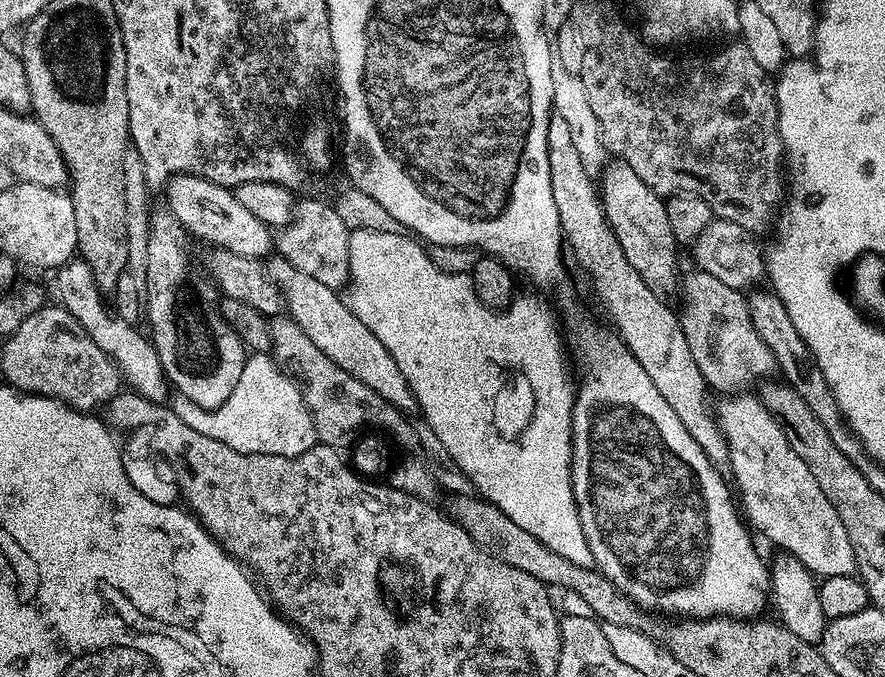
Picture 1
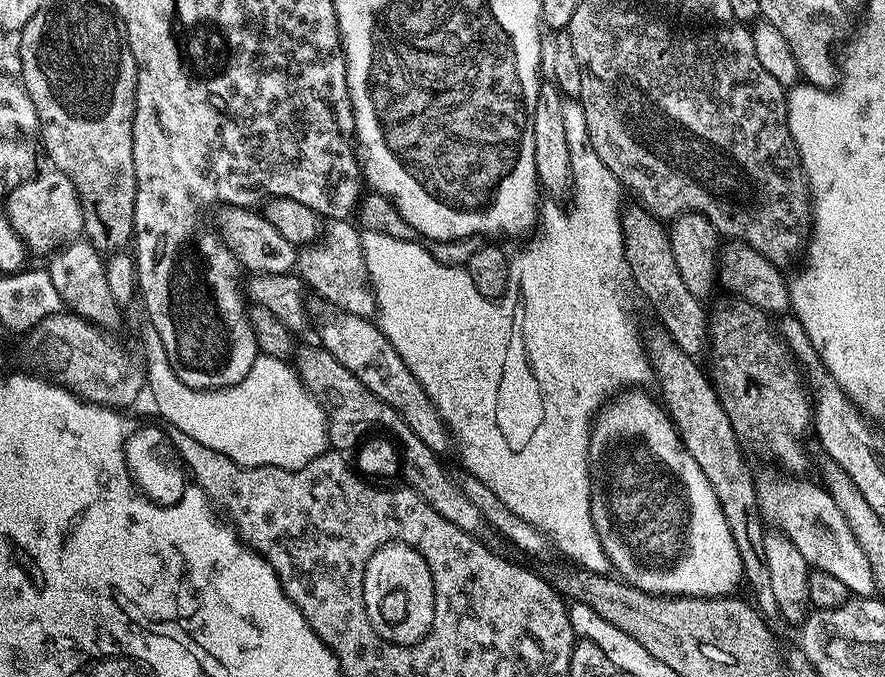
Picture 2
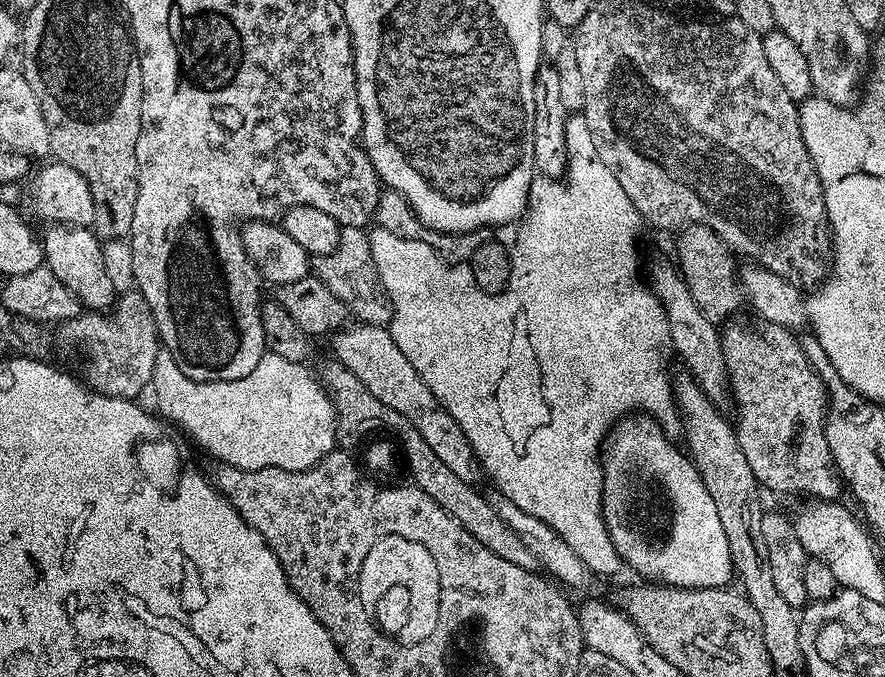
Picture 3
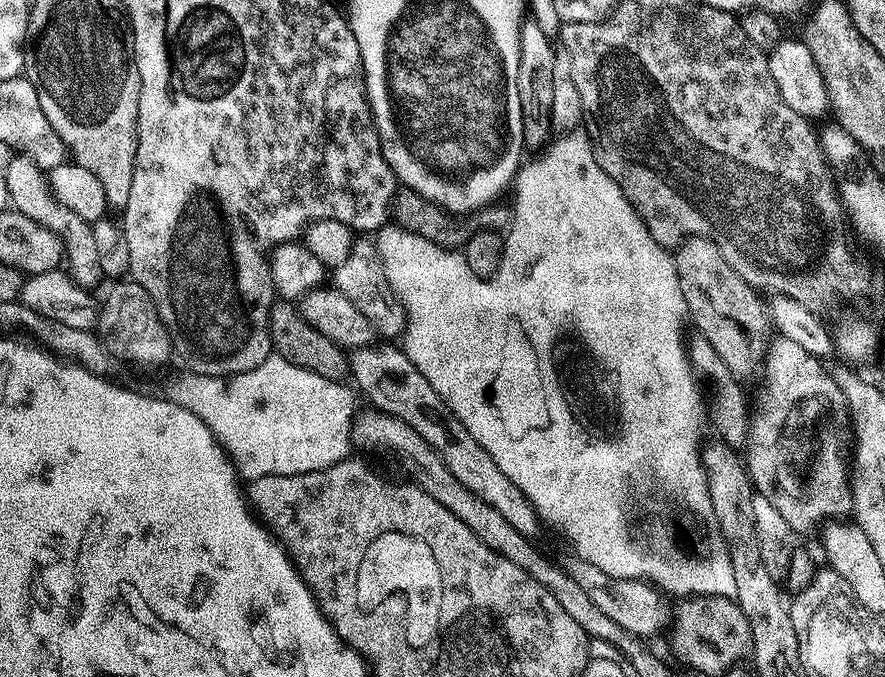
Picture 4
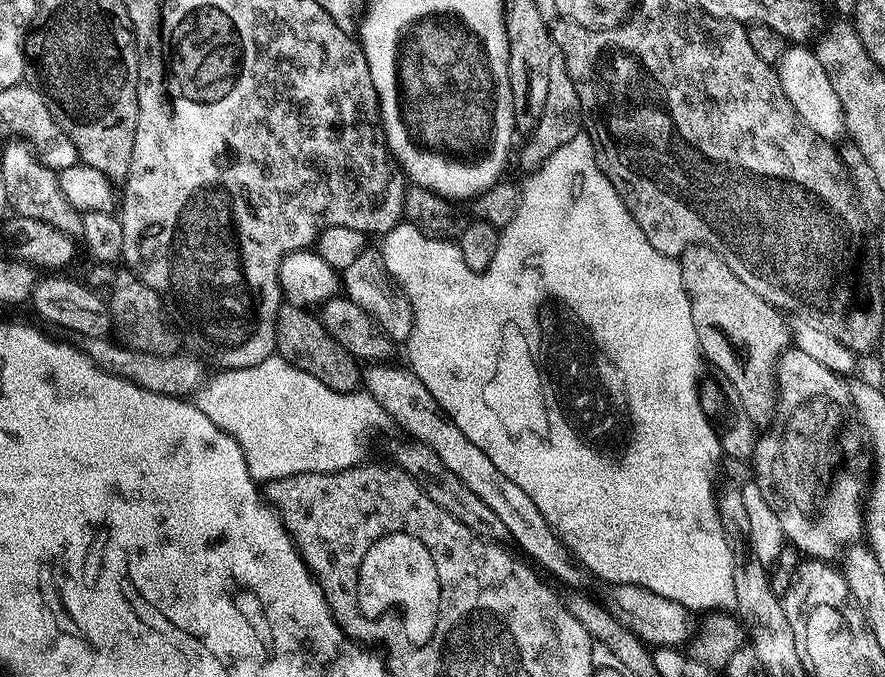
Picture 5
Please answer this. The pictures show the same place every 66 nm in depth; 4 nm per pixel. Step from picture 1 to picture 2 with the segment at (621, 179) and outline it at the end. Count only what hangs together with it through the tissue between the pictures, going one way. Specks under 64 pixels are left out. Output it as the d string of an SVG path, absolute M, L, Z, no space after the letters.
M644 206L638 208L625 207L620 225L624 231L624 262L627 271L632 272L632 280L636 288L648 299L650 307L656 311L659 325L671 337L672 342L682 346L686 354L700 358L705 355L708 343L708 317L701 297L695 296L686 282L682 282L682 274L678 272L678 262L674 262L674 250L670 250L668 228Z

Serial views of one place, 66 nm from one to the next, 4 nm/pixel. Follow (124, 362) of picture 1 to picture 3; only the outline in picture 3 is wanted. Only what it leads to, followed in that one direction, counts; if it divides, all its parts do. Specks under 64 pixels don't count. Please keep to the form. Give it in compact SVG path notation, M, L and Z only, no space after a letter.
M52 224L43 232L44 258L46 266L78 298L78 302L88 310L108 310L118 299L117 290L110 282L103 257L103 243L91 227L73 228L67 224Z

